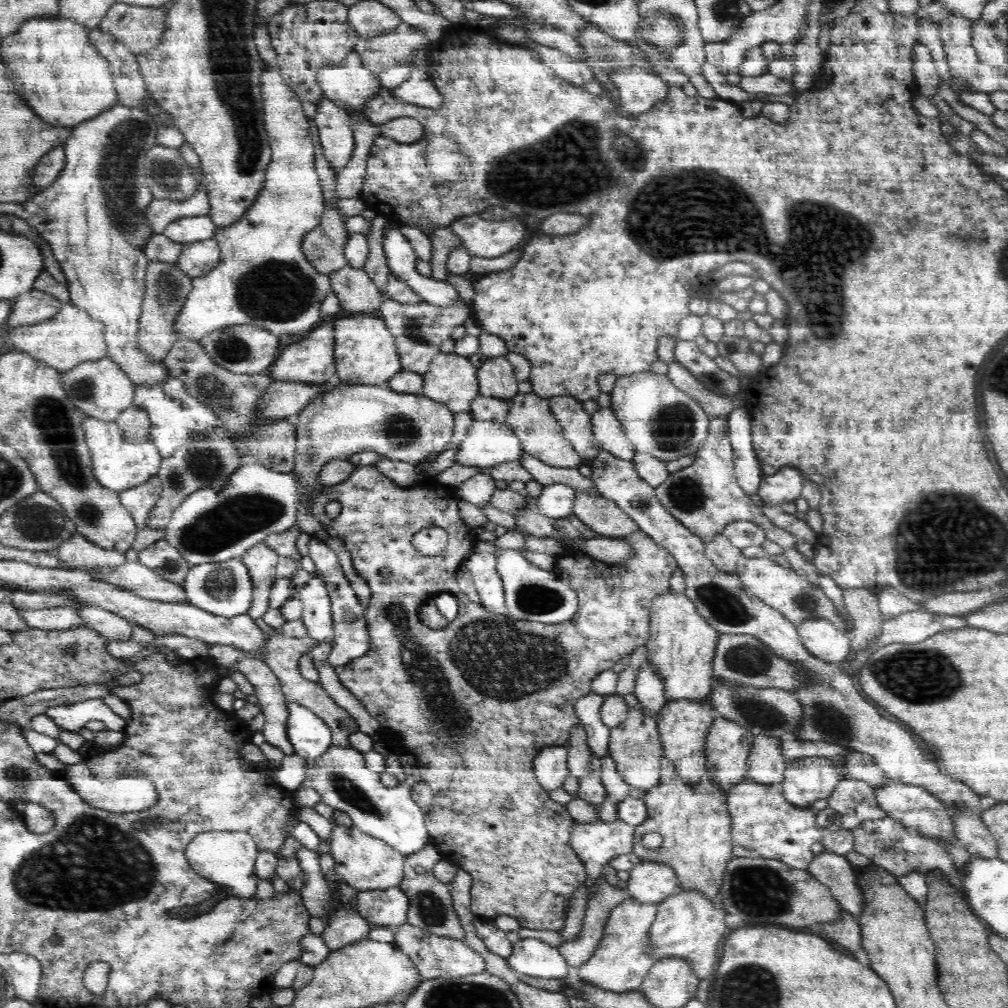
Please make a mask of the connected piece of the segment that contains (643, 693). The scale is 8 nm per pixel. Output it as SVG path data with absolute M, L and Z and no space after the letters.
M650 663L640 667L637 672L634 695L640 702L645 714L658 714L669 702L666 697L664 680Z

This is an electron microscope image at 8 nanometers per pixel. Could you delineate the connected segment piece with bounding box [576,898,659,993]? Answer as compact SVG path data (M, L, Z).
M626 899L618 904L610 912L610 916L606 922L606 928L603 929L603 936L598 942L598 946L594 950L591 958L587 960L584 966L576 967L576 971L580 970L580 980L590 982L590 986L600 987L607 991L626 992L638 991L640 985L648 971L655 964L655 960L650 957L650 950L647 950L647 933L650 930L651 924L656 918L658 912L658 903L638 903L634 899Z

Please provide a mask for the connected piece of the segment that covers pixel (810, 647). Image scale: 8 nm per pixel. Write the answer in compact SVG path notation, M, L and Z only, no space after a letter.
M808 619L797 626L799 639L811 655L827 663L843 665L851 640L848 633L826 619Z

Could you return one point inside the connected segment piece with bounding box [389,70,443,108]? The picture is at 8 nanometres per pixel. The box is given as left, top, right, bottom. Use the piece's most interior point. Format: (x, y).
(418, 89)

